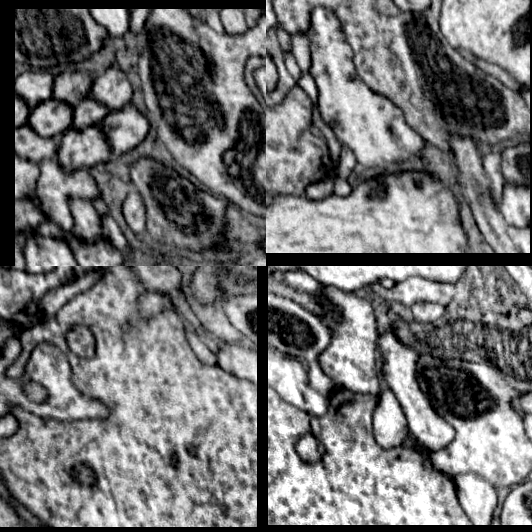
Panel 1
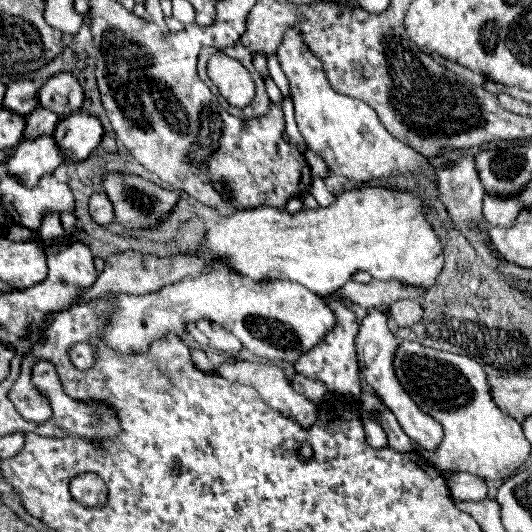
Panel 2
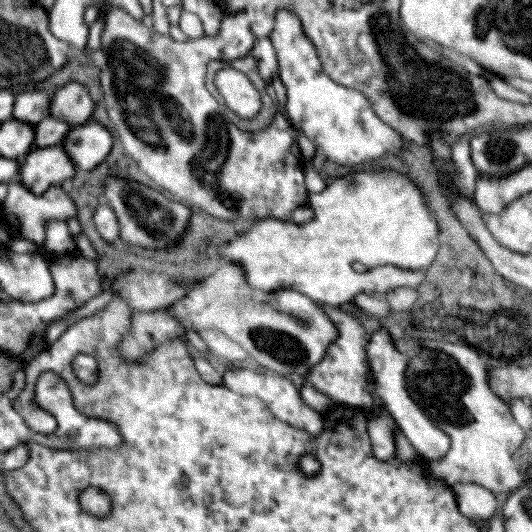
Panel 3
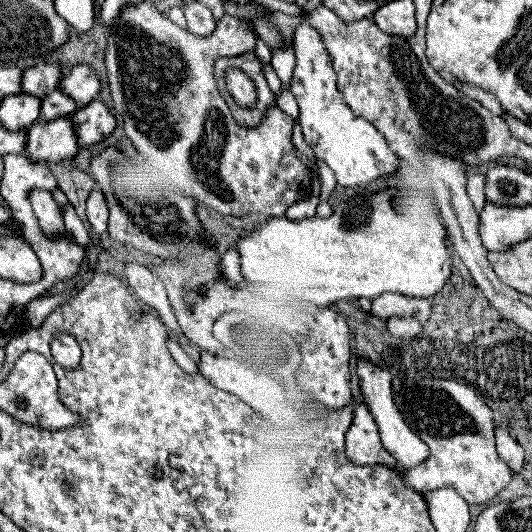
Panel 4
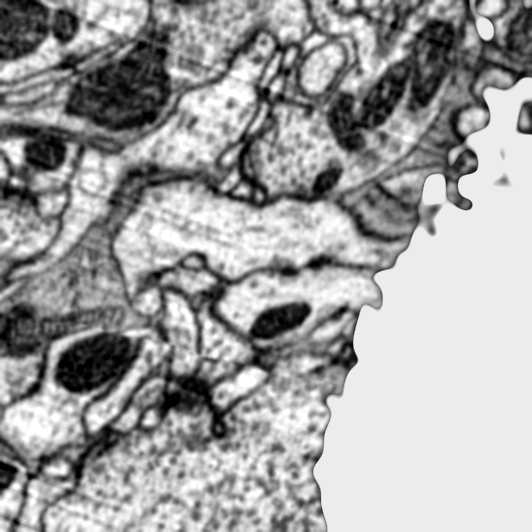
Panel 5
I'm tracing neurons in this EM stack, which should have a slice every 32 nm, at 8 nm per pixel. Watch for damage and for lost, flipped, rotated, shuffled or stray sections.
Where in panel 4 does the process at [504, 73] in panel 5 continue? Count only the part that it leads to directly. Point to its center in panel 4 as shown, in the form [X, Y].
[81, 85]

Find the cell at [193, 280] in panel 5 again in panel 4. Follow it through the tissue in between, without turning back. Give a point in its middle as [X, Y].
[385, 307]

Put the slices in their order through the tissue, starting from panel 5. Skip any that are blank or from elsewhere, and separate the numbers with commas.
5, 2, 3, 1, 4

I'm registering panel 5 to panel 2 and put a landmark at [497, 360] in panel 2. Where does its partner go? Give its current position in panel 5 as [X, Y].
[29, 340]

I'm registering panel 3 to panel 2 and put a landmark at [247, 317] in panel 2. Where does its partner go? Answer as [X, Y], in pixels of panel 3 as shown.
[254, 329]

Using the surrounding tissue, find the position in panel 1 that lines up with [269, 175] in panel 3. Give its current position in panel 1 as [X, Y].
[284, 151]

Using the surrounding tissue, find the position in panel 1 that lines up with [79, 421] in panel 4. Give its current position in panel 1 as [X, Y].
[95, 411]

